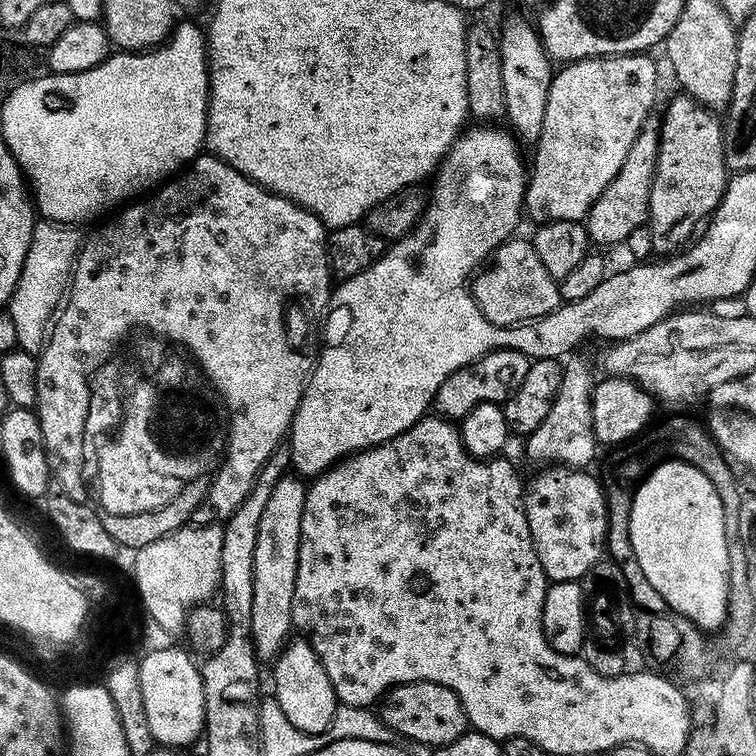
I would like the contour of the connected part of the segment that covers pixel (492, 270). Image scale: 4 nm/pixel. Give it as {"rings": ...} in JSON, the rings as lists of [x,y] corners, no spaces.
{"rings":[[[509,238],[497,246],[490,259],[471,277],[470,291],[481,314],[492,324],[513,327],[560,307],[560,290],[542,266],[534,248],[527,239]]]}

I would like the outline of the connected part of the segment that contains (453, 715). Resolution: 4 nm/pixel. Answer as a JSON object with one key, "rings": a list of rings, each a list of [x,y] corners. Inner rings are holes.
{"rings":[[[414,682],[413,684],[399,684],[392,689],[392,728],[404,740],[425,743],[433,749],[446,746],[454,742],[459,736],[469,731],[468,715],[454,690],[434,682]]]}

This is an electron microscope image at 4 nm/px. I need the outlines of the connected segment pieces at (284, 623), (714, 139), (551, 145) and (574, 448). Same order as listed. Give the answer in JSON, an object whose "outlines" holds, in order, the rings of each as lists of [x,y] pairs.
{"outlines":[[[[285,474],[274,486],[273,494],[270,495],[258,523],[257,542],[254,544],[253,554],[251,634],[256,656],[263,663],[275,661],[294,628],[294,581],[297,578],[305,491],[306,484],[303,479]]],[[[679,95],[669,102],[664,125],[658,128],[659,148],[649,190],[646,224],[652,232],[653,249],[660,254],[683,249],[697,235],[701,225],[719,206],[726,187],[721,121],[716,121],[712,117],[715,115],[691,96]]],[[[625,54],[623,56],[590,56],[586,60],[574,60],[563,65],[560,73],[553,75],[548,81],[548,97],[546,98],[545,117],[542,118],[542,128],[539,138],[534,145],[536,157],[532,160],[532,177],[522,192],[522,208],[532,220],[536,220],[537,225],[552,222],[566,222],[567,220],[583,221],[588,212],[594,206],[599,196],[606,190],[613,178],[622,169],[622,164],[626,160],[634,142],[639,138],[649,123],[648,115],[652,112],[652,107],[656,104],[656,64],[648,54]]],[[[580,362],[566,364],[558,391],[541,424],[527,435],[526,456],[537,466],[565,466],[585,469],[594,458],[598,445],[593,432],[592,390],[594,379]]]]}

